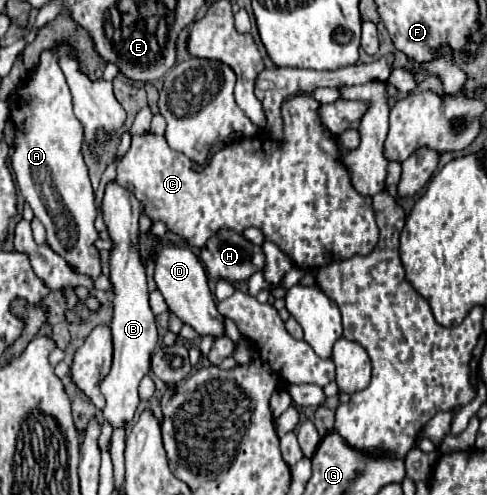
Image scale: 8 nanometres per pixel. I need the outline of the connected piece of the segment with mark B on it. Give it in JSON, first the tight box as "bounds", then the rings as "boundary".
{"bounds":[101,183,157,429],"boundary":[[[109,183],[103,197],[103,217],[109,229],[115,247],[111,249],[111,283],[115,291],[113,301],[113,367],[109,375],[101,381],[101,393],[105,397],[103,419],[113,429],[127,429],[133,421],[133,415],[139,405],[139,381],[150,371],[150,358],[157,346],[157,327],[155,315],[149,307],[149,291],[147,291],[147,277],[145,267],[141,263],[141,255],[137,251],[137,235],[139,235],[139,201],[125,191],[123,187]]]}

